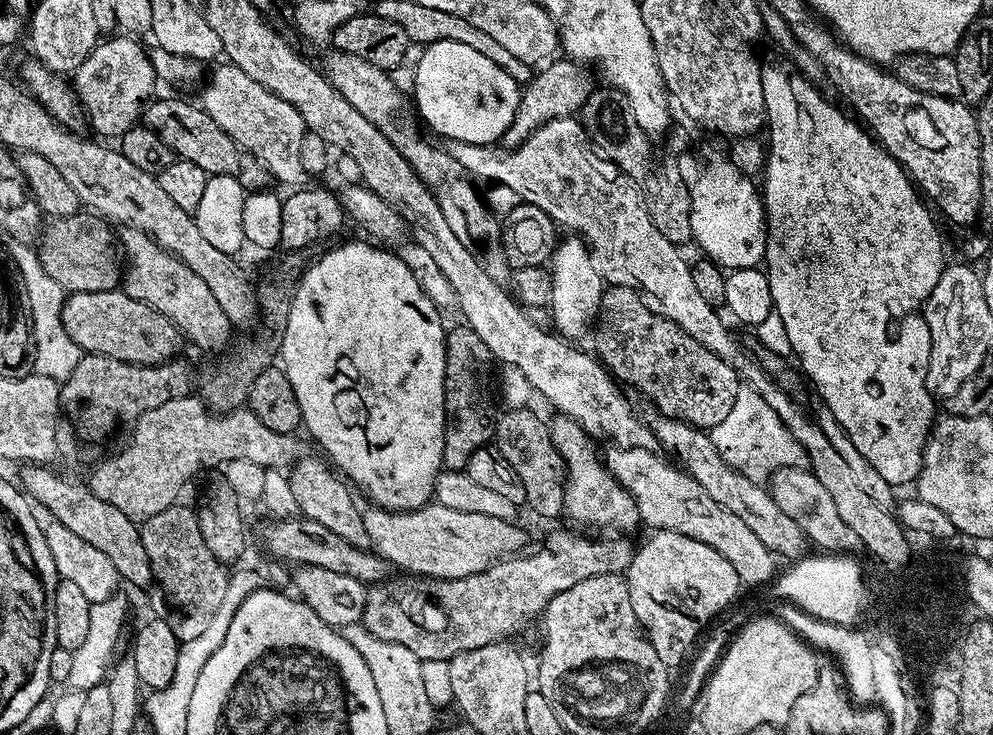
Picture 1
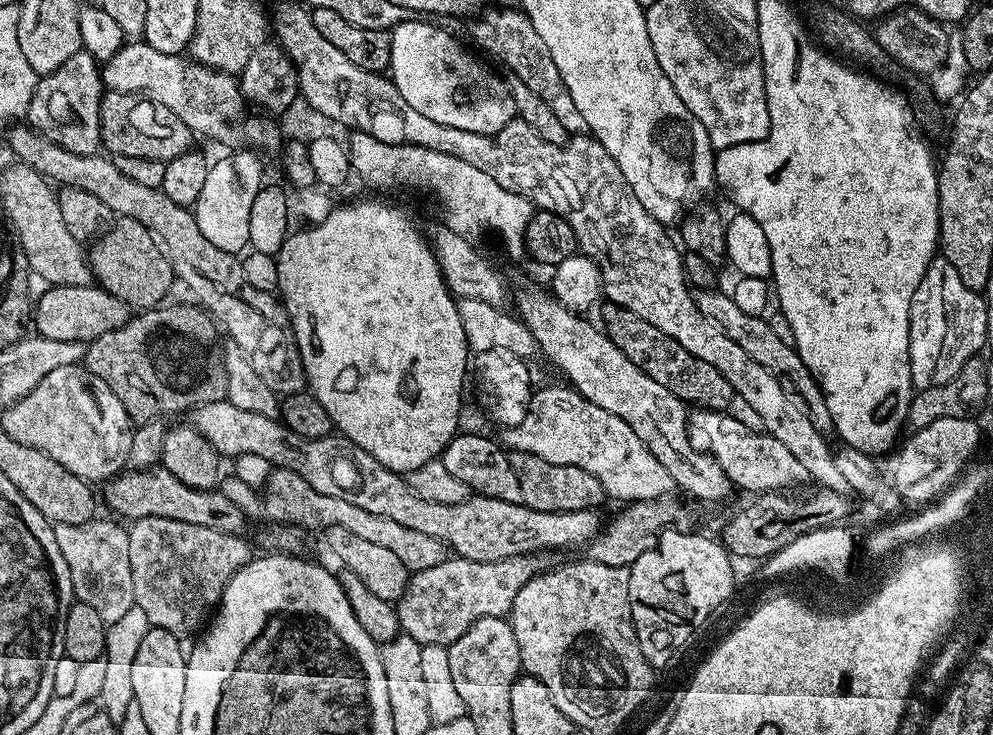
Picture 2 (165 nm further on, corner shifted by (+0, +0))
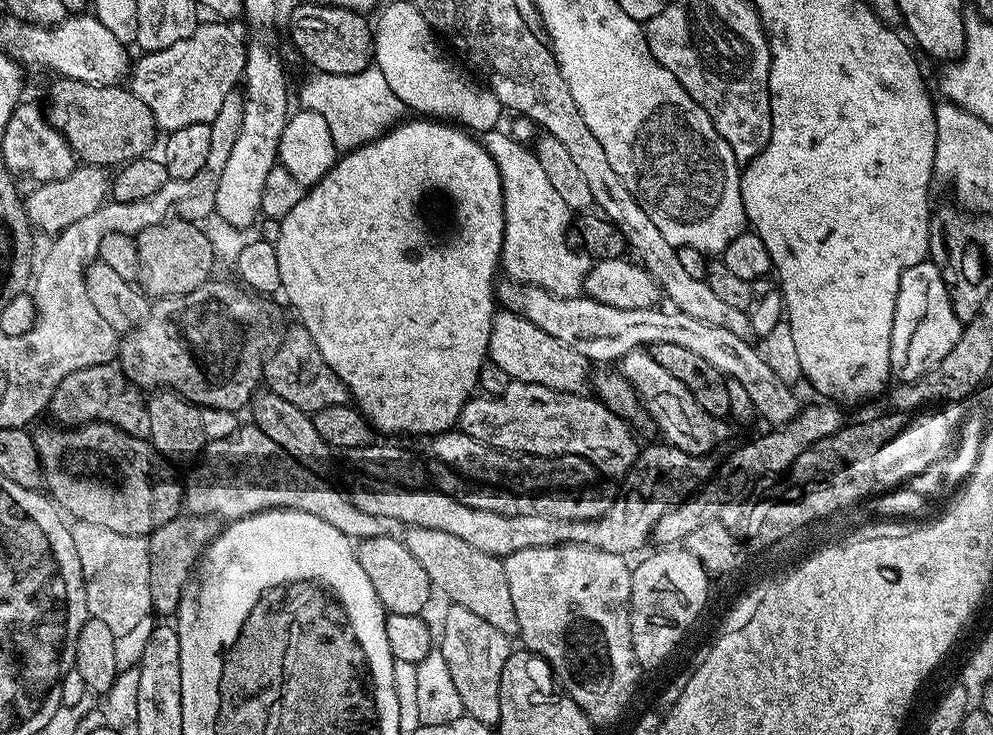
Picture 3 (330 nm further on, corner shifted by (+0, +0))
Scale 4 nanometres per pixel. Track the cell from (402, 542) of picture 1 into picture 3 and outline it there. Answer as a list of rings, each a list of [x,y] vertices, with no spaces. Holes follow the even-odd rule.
[[[254,426],[237,427],[232,436],[213,440],[204,448],[196,469],[183,481],[183,507],[193,516],[215,516],[224,522],[253,516],[267,508],[289,508],[292,511],[314,514],[322,522],[330,522],[353,542],[383,536],[385,521],[374,518],[362,510],[347,495],[328,484],[298,463],[278,442],[266,438],[262,430]]]

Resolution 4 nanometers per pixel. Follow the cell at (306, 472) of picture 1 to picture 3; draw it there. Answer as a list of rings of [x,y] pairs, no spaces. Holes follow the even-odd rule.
[[[391,534],[375,536],[359,541],[355,545],[358,566],[370,578],[371,584],[374,585],[374,594],[378,594],[380,605],[384,607],[385,613],[393,612],[394,614],[414,614],[421,615],[428,604],[428,599],[434,596],[434,589],[430,578],[426,578],[426,570],[406,550],[403,539],[396,540]]]

